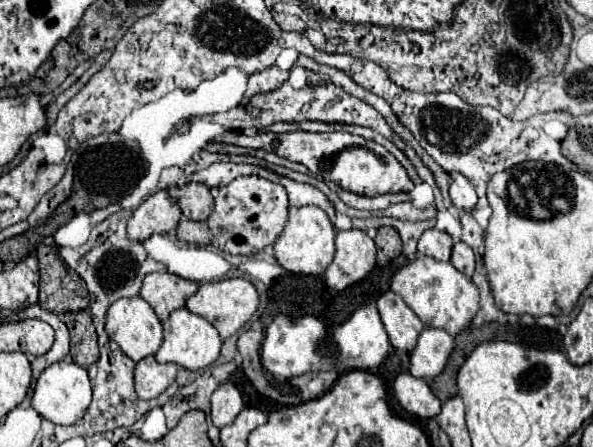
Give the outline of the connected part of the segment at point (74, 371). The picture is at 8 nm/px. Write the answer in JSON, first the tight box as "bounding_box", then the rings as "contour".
{"bounding_box":[31,360,91,424],"contour":[[[61,360],[55,362],[51,366],[47,366],[41,376],[37,378],[35,390],[33,390],[33,398],[31,398],[31,406],[49,422],[53,424],[75,424],[79,418],[83,418],[85,410],[89,408],[91,402],[91,384],[89,384],[89,376],[87,370],[77,366],[71,360]]]}

